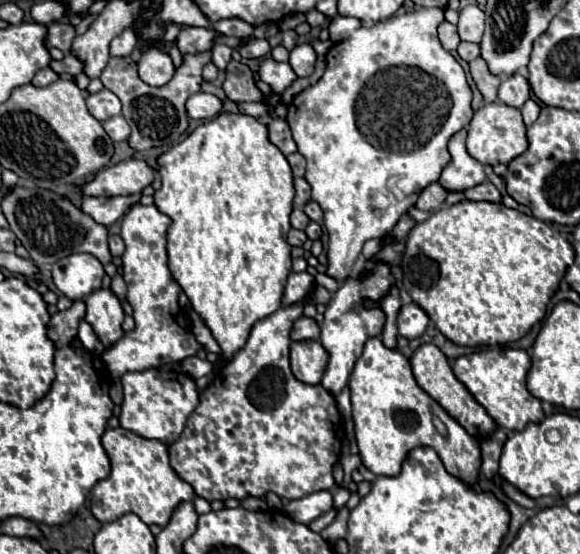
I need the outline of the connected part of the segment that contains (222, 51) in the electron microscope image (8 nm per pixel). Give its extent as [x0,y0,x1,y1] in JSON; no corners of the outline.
[211,45,231,71]

